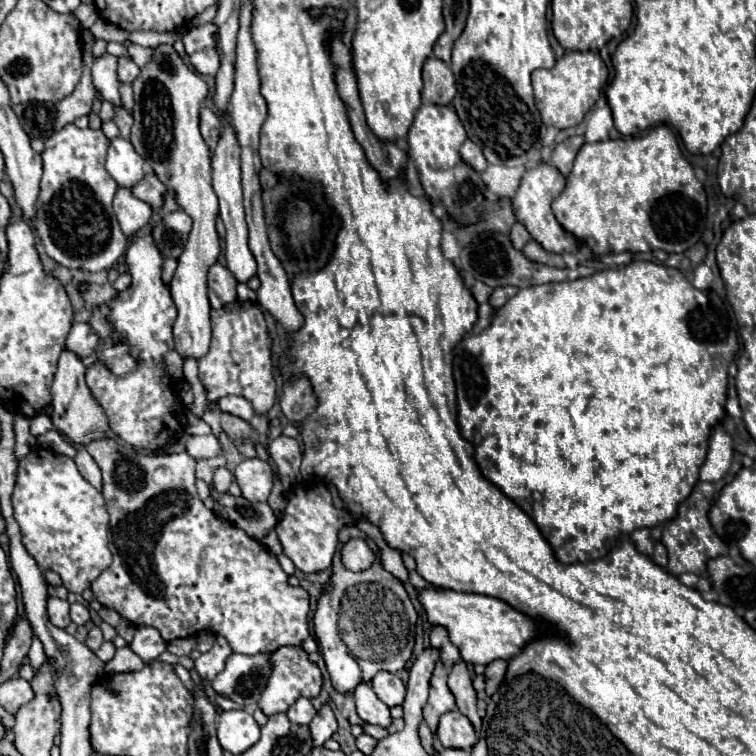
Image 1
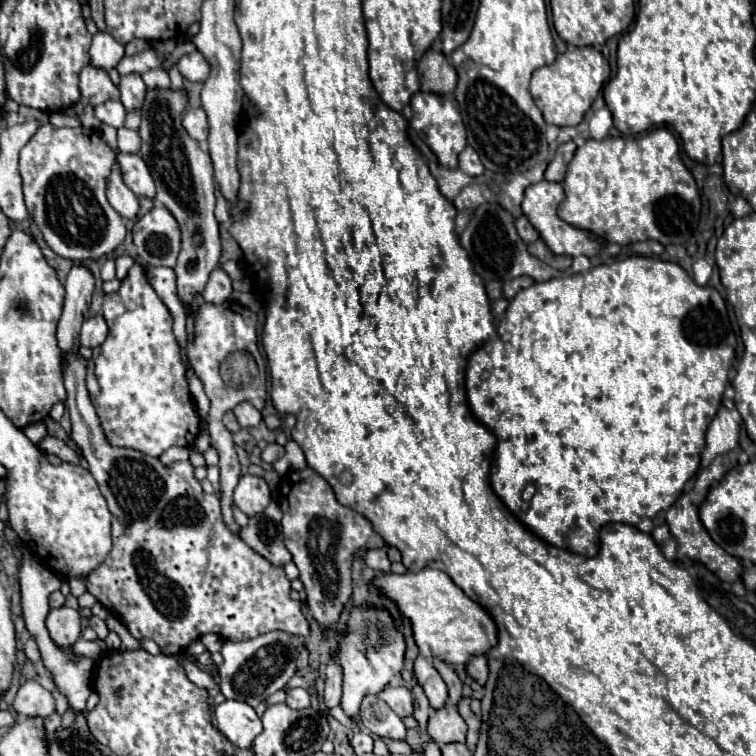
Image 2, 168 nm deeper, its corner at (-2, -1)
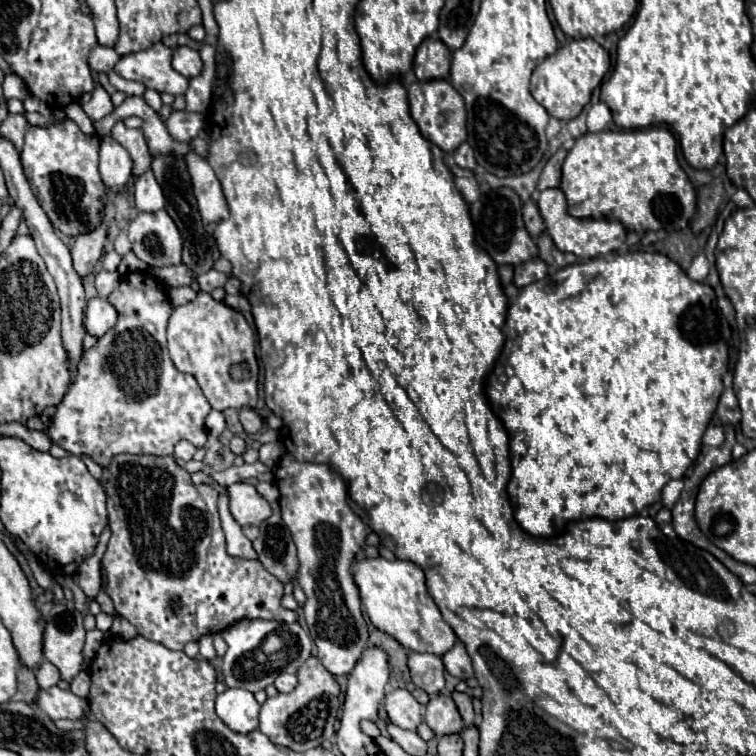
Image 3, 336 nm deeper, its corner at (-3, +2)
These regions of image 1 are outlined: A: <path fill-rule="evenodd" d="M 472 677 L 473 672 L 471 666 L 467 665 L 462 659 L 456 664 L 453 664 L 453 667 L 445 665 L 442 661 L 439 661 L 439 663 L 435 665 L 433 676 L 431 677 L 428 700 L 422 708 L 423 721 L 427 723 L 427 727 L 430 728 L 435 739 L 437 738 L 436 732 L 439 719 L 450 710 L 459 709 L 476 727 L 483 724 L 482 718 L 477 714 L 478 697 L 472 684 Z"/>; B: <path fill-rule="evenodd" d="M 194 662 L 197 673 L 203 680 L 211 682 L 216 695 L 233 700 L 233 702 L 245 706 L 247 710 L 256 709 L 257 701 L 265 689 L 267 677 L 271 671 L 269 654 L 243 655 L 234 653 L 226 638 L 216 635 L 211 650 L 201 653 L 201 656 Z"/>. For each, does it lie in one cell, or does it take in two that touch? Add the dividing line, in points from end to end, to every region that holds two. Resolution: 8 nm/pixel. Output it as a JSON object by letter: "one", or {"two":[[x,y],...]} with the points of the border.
{"A":{"two":[[450,667],[447,674],[447,684],[457,708]]},"B":{"two":[[234,653],[225,661],[224,667],[211,682]]}}

